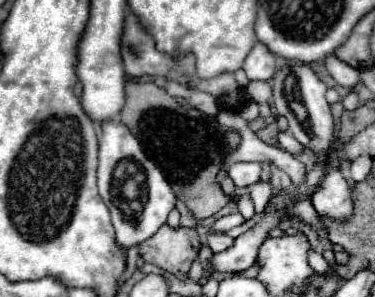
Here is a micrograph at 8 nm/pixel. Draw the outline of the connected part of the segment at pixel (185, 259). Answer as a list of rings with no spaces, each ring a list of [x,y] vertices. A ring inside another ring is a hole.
[[[164,224],[152,238],[140,244],[140,256],[184,280],[192,262],[198,258],[200,246],[196,230],[170,228]]]

